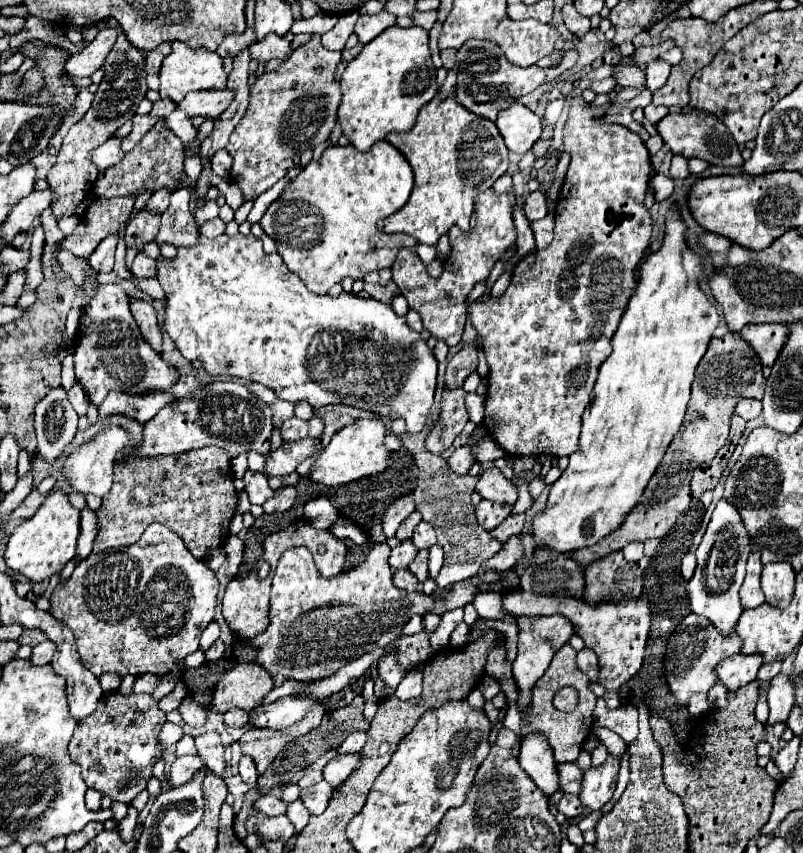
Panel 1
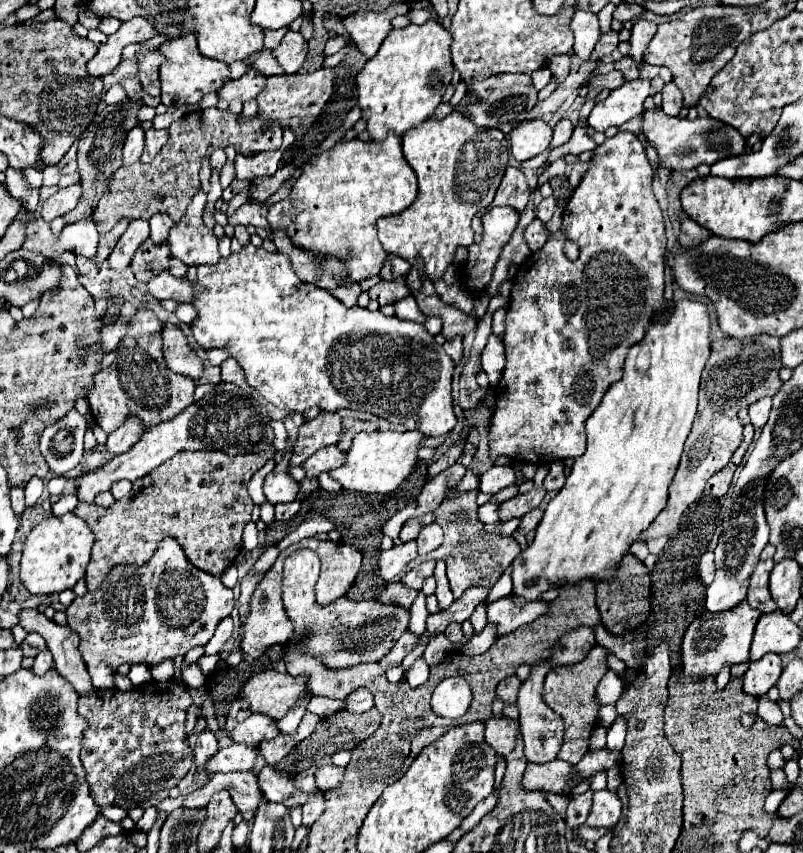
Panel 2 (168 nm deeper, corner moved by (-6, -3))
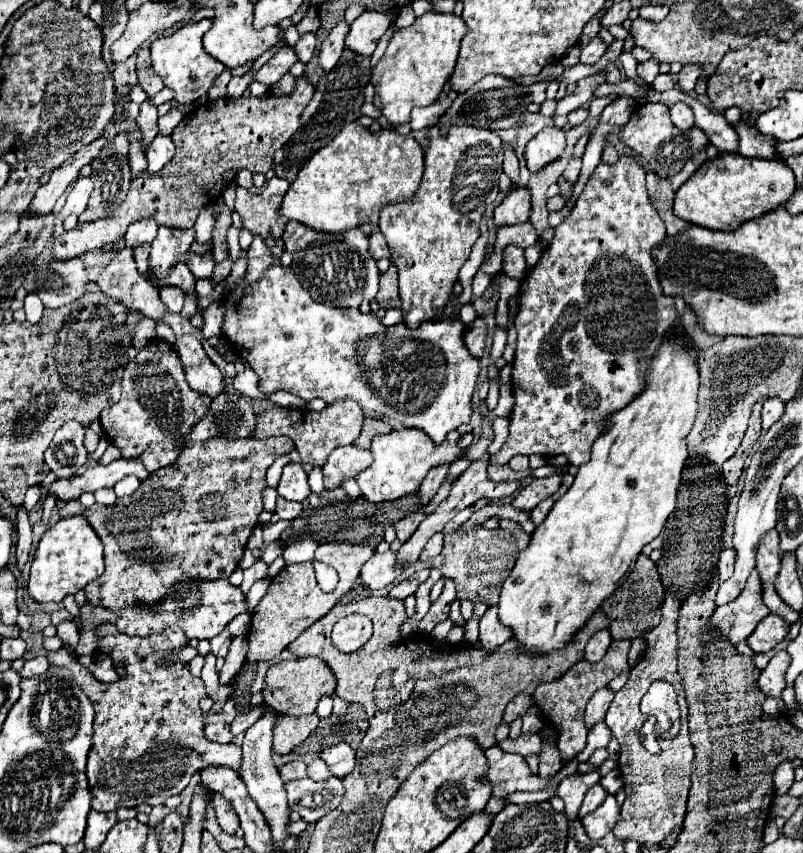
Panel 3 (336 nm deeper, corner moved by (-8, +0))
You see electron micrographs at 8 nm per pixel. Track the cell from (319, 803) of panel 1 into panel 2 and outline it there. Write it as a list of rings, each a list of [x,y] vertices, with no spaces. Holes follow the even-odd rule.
[[[319,792],[321,800],[311,800],[303,806],[303,824],[311,826],[325,812],[325,792]]]

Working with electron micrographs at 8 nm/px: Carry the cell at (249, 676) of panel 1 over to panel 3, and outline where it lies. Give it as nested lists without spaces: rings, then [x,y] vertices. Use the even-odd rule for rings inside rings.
[[[305,657],[305,659],[291,659],[283,661],[279,665],[273,665],[267,673],[267,683],[263,687],[265,703],[273,709],[277,709],[283,715],[311,715],[317,709],[317,703],[325,695],[335,693],[335,675],[327,665],[323,665],[323,659],[319,657]]]

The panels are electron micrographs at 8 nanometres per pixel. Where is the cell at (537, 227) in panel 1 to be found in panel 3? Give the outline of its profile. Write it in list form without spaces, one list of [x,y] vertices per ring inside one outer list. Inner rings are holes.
[[[521,223],[521,225],[505,225],[497,231],[497,249],[501,251],[507,245],[517,245],[517,247],[531,247],[537,243],[537,233],[533,229],[533,225]]]

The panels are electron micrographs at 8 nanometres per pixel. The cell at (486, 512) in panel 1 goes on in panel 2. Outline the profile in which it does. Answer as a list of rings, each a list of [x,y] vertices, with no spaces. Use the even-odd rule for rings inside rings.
[[[533,488],[525,494],[517,494],[515,498],[507,500],[507,502],[501,502],[499,510],[497,510],[499,522],[507,522],[511,518],[521,518],[529,510],[537,508],[539,502],[543,500],[543,496],[545,496],[545,488]]]

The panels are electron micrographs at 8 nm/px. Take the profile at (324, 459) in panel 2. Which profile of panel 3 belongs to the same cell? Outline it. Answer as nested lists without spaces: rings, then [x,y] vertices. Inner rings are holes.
[[[355,445],[337,447],[323,465],[323,477],[327,489],[341,487],[347,479],[355,479],[359,471],[371,467],[371,451]]]

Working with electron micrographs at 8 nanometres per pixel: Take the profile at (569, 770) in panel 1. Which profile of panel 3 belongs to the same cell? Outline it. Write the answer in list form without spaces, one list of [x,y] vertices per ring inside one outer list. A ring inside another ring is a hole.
[[[499,745],[489,747],[485,751],[485,757],[489,765],[485,777],[491,783],[495,797],[507,797],[515,791],[541,791],[555,781],[543,781],[539,775],[533,775],[529,771],[529,765],[525,763],[525,757],[503,753]]]

